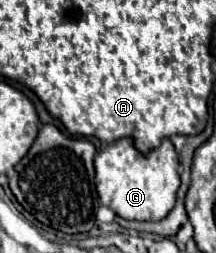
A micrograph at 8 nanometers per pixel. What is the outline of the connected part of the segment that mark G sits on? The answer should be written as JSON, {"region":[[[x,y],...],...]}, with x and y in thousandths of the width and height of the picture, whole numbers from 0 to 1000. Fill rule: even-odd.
{"region":[[[606,542],[542,549],[514,573],[486,573],[440,621],[440,739],[458,794],[523,826],[569,866],[634,874],[736,874],[810,810],[810,771],[829,747],[829,613],[782,549],[755,549],[736,581],[699,589],[681,613],[625,589]],[[690,676],[764,676],[699,692]]]}

